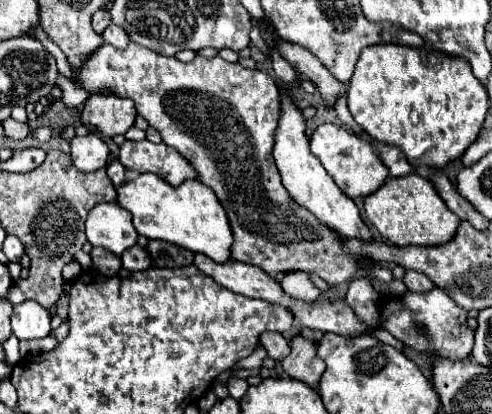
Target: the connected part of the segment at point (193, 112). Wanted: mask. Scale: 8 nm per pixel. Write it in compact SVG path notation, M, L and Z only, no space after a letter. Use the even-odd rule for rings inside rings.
M132 41L124 51L112 45L102 45L76 73L76 83L90 93L116 93L130 97L136 103L136 111L162 135L162 141L200 171L200 181L214 189L230 217L234 231L232 257L236 261L256 265L270 277L276 277L276 273L282 271L316 273L334 287L356 275L356 263L352 263L352 255L340 247L336 235L332 235L332 231L328 231L328 227L324 227L310 211L304 211L304 207L300 207L280 183L280 173L272 159L272 139L280 117L280 93L268 73L246 69L240 63L226 63L220 57L194 57L192 61L182 63L176 57L164 57Z

